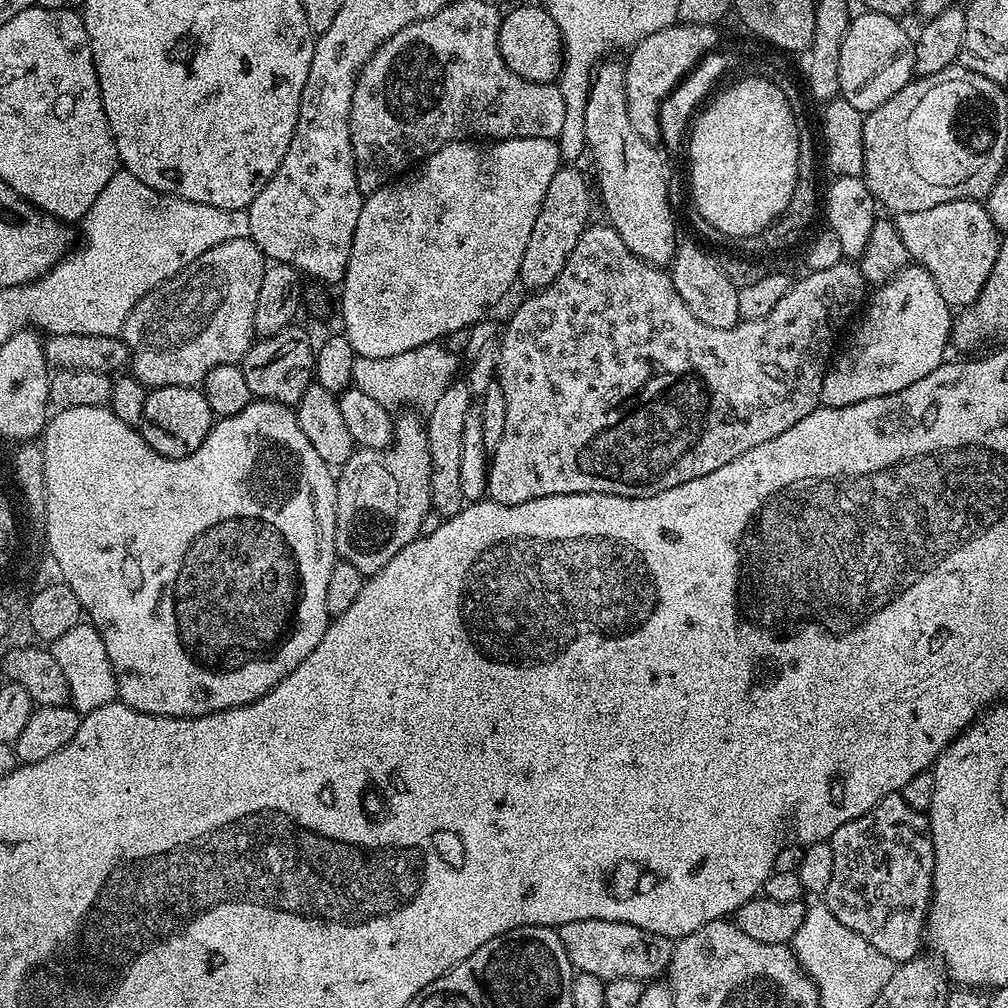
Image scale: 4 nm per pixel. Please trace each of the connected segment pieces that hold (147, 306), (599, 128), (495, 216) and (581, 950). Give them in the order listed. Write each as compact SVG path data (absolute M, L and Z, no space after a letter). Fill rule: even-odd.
M234 238L206 250L202 258L190 262L174 278L164 281L146 294L130 310L122 339L128 347L130 372L148 390L162 386L203 385L206 374L219 364L239 364L257 339L254 330L254 306L258 306L258 290L266 258L250 238Z
M608 58L596 65L592 74L592 85L586 98L586 142L587 151L592 152L592 164L596 167L594 184L598 189L598 200L604 203L607 223L626 242L626 246L635 256L657 266L668 266L678 247L676 240L676 216L672 213L672 200L668 197L668 164L664 161L665 153L657 145L646 142L630 126L626 114L626 90L624 89L625 61Z
M510 138L491 142L465 142L455 140L423 161L415 170L401 175L398 182L389 183L376 192L367 193L362 214L358 214L358 226L354 230L354 242L350 246L350 262L340 292L340 316L344 319L342 335L349 340L356 356L366 358L394 358L394 354L406 354L418 346L435 344L440 336L463 333L480 320L485 319L487 308L492 308L517 283L522 266L522 254L526 254L526 242L530 230L534 230L534 218L542 210L542 198L546 198L546 186L550 178L562 166L560 146L550 138Z
M579 920L559 925L560 941L570 958L576 972L595 974L604 981L614 978L634 978L645 982L651 981L659 974L667 973L668 964L672 961L673 941L662 934L654 934L650 930L642 930L638 926L630 926L626 922L606 922L605 920Z

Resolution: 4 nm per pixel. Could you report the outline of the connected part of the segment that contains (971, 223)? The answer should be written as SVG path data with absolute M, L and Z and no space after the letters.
M979 200L942 202L942 206L930 206L930 210L895 213L894 219L909 257L934 278L948 307L963 310L972 304L994 270L1001 241L983 203Z

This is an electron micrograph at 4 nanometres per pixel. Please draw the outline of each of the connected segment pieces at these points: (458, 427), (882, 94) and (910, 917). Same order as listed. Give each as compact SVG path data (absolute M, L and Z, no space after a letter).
M454 382L446 390L442 390L442 398L438 398L438 402L434 402L434 406L426 412L431 509L443 518L458 514L466 506L461 485L462 425L466 422L466 414L473 404L474 397L469 394L467 383Z
M867 10L861 13L857 17L855 15L848 23L846 36L839 50L838 80L841 99L849 102L850 106L854 106L860 113L867 114L870 110L880 106L882 102L886 102L887 98L893 97L902 86L913 79L915 39L910 32L908 34L897 17Z
M893 794L882 798L866 814L838 826L830 847L832 869L822 896L830 914L842 926L850 926L854 934L862 934L874 950L896 964L921 955L936 865L927 815L906 806L899 794Z

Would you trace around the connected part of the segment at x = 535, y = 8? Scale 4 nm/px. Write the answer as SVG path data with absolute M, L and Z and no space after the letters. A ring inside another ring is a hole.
M539 3L520 4L503 13L498 30L498 50L514 74L532 84L550 84L559 77L564 61L564 43L558 24Z

